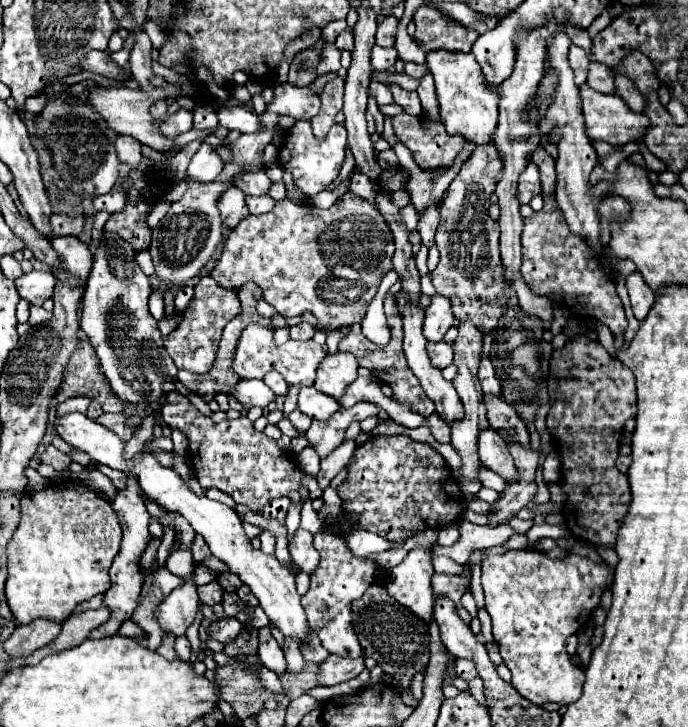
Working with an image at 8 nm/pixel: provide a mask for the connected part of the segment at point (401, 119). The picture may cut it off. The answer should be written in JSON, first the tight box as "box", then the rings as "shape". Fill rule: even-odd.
{"box":[392,113,466,169],"shape":[[[400,113],[400,115],[392,117],[392,125],[394,125],[394,133],[396,133],[398,141],[410,149],[410,153],[420,169],[450,167],[466,143],[466,139],[462,135],[448,135],[440,121],[432,121],[426,115],[412,117],[408,113]]]}

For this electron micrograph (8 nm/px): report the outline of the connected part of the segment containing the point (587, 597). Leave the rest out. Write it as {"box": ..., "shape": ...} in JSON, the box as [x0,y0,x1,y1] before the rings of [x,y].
{"box":[482,551,612,705],"shape":[[[508,551],[488,557],[482,563],[482,587],[486,595],[486,611],[492,617],[492,635],[500,647],[504,665],[512,671],[514,689],[534,705],[558,703],[570,705],[582,695],[584,671],[574,667],[566,653],[566,639],[578,631],[590,611],[600,605],[604,589],[612,583],[612,573],[606,563],[598,565],[586,557],[568,553],[562,559],[550,559],[540,551]]]}

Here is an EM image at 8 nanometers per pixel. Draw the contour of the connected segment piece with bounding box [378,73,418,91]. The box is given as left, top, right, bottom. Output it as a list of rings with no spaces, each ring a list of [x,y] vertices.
[[[378,73],[378,79],[380,81],[390,81],[390,83],[398,83],[402,89],[406,91],[416,91],[418,89],[418,81],[408,77],[408,75],[388,75],[388,73]]]

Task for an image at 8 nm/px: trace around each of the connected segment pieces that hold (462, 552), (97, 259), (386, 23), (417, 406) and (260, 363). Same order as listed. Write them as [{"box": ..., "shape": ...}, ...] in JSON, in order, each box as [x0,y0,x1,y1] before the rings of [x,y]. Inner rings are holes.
[{"box":[432,520,518,565],"shape":[[[464,520],[459,524],[459,531],[460,539],[452,547],[440,547],[438,545],[438,547],[432,549],[432,553],[450,557],[460,565],[466,565],[472,551],[488,549],[488,547],[494,547],[494,545],[504,545],[512,535],[518,533],[510,525],[482,527],[482,525],[474,525],[474,523]]]},{"box":[80,231,178,405],"shape":[[[104,231],[104,239],[98,247],[94,247],[94,265],[86,283],[86,291],[82,297],[82,317],[80,317],[80,329],[88,335],[104,375],[108,377],[112,391],[126,403],[138,405],[138,403],[158,403],[164,395],[162,385],[166,381],[176,381],[178,367],[172,363],[170,355],[166,353],[162,345],[162,335],[158,329],[156,319],[148,311],[148,297],[152,293],[148,277],[142,273],[134,259],[136,251],[130,247],[128,241],[124,241],[116,233]]]},{"box":[376,15,398,47],"shape":[[[394,15],[386,17],[382,23],[378,23],[376,43],[388,43],[388,47],[392,47],[396,41],[396,29],[398,29],[398,19]]]},{"box":[340,295,434,417],"shape":[[[386,295],[384,297],[384,311],[388,315],[388,323],[390,323],[390,331],[392,331],[392,341],[384,347],[374,345],[372,341],[368,341],[366,337],[362,337],[362,333],[348,333],[342,341],[340,341],[340,351],[348,351],[352,355],[356,355],[360,367],[366,367],[370,371],[374,371],[376,379],[380,383],[386,383],[392,387],[392,399],[406,403],[414,413],[420,413],[422,417],[430,417],[434,413],[434,403],[424,395],[424,389],[420,387],[420,381],[416,379],[416,375],[410,371],[404,353],[402,353],[402,317],[398,313],[398,305],[396,305],[396,297],[394,295]]]},{"box":[232,325,326,385],"shape":[[[248,325],[246,331],[242,333],[240,341],[238,341],[238,349],[232,361],[232,369],[236,371],[238,377],[242,379],[262,379],[268,371],[278,371],[282,373],[282,377],[286,379],[288,385],[314,385],[316,379],[316,369],[320,365],[320,361],[326,357],[326,353],[322,351],[322,347],[318,343],[310,341],[286,341],[284,345],[276,347],[273,341],[273,327],[264,327],[261,325]]]}]

